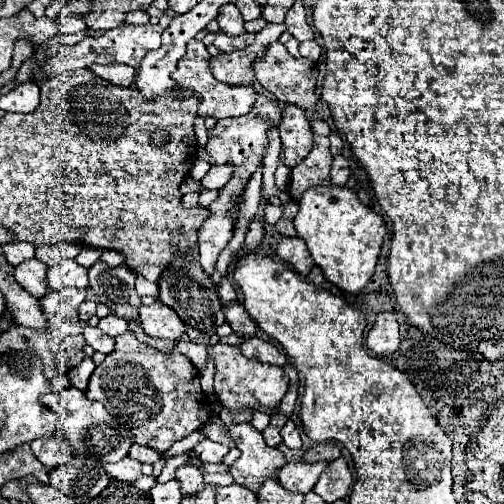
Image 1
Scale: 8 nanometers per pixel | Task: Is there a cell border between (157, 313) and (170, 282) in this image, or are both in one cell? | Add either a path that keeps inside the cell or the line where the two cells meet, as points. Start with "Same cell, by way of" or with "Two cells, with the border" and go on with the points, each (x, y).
Two cells, with the border (158, 299), (177, 313), (177, 316), (186, 326), (186, 333)

